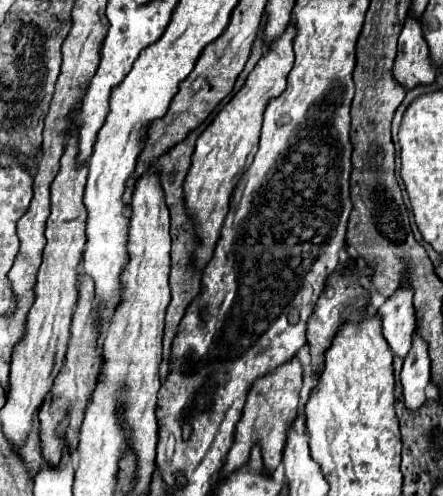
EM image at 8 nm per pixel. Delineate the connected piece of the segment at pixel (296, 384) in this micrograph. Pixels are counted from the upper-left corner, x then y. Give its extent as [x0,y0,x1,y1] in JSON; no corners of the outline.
[218,358,302,480]

